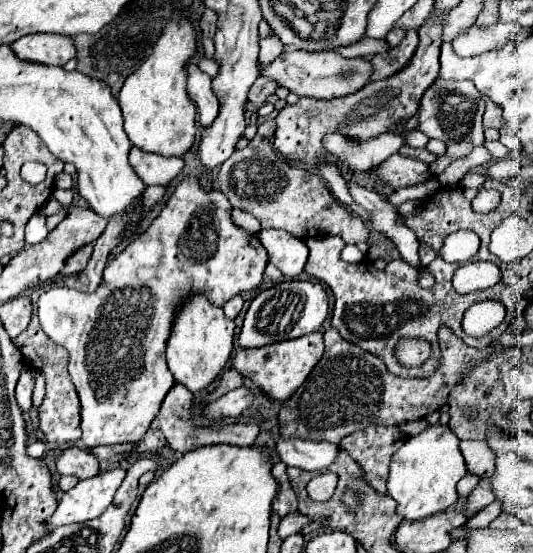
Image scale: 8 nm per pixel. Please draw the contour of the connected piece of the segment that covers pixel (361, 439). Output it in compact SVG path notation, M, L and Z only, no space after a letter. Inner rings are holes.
M374 424L350 434L348 438L344 438L344 442L340 442L340 446L344 446L354 462L360 464L364 480L382 496L386 494L388 462L406 440L408 436L396 426Z

